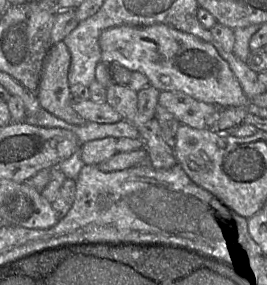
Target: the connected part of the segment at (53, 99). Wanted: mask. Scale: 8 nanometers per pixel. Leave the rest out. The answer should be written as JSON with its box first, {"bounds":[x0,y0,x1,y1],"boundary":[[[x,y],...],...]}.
{"bounds":[37,41,86,125],"boundary":[[[61,41],[52,44],[45,58],[37,90],[42,109],[73,125],[86,121],[73,109],[68,73],[71,54]]]}

